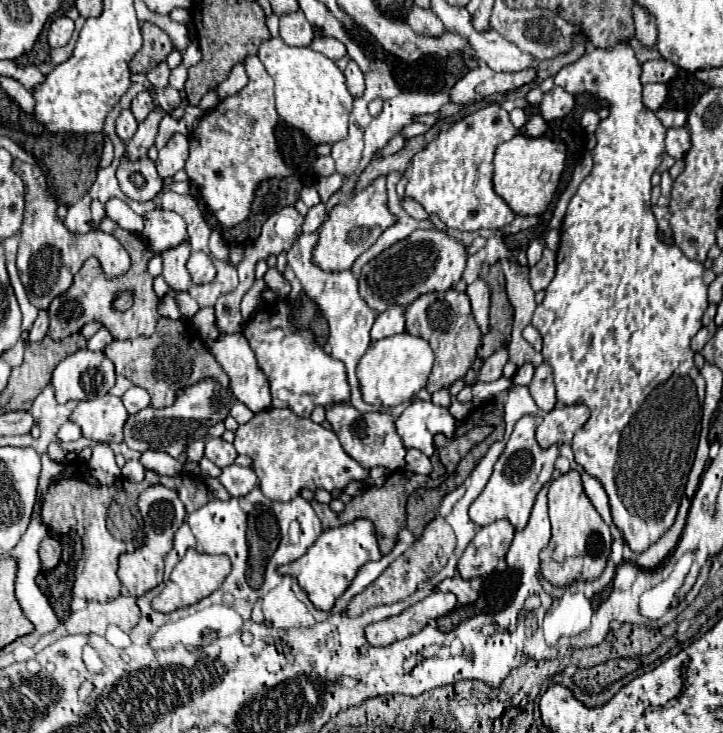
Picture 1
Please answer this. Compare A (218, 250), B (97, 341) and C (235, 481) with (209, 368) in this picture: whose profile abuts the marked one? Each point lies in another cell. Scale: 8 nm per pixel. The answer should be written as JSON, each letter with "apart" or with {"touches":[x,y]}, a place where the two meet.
{"A":"apart","B":{"touches":[107,345]},"C":"apart"}

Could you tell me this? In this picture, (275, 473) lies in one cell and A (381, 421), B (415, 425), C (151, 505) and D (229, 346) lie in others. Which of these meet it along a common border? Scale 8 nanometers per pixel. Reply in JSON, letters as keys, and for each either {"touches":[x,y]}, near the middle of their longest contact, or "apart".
{"A":{"touches":[347,453]},"B":"apart","C":"apart","D":{"touches":[263,409]}}

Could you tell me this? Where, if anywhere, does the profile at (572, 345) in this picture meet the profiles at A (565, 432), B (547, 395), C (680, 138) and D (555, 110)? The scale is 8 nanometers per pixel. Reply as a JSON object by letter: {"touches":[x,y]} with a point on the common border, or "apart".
{"A":{"touches":[587,418]},"B":{"touches":[553,379]},"C":{"touches":[664,140]},"D":{"touches":[564,89]}}

